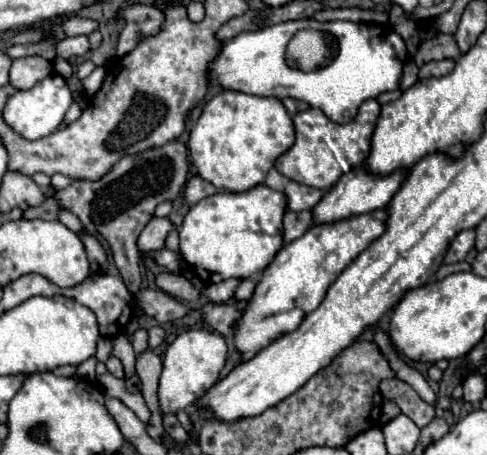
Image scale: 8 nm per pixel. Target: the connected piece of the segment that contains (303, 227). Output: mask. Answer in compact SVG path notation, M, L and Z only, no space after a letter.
M305 210L305 212L285 212L285 216L283 216L283 240L285 240L285 244L303 236L309 230L311 224L313 224L313 220L311 220L309 210Z

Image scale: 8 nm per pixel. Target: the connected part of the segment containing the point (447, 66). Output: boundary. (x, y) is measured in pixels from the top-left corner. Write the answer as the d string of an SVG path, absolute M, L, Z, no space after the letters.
M439 60L439 62L429 62L419 70L419 78L431 78L431 76L447 76L453 72L455 60Z

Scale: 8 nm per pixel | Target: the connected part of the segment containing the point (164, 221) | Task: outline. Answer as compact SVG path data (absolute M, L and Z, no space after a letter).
M151 218L149 224L143 228L137 240L137 248L141 252L157 252L165 248L165 240L169 232L173 230L173 224L169 218Z

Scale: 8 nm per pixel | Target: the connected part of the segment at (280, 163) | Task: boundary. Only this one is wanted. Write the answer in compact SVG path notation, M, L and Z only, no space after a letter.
M373 98L365 100L355 116L357 120L351 120L347 124L331 122L319 108L309 108L305 112L297 112L293 116L295 144L283 156L277 158L275 168L283 176L287 176L289 180L295 180L299 184L305 184L311 188L321 188L321 190L331 188L339 180L339 176L349 172L355 164L363 164L365 158L369 156L369 138L375 128L375 122L379 118L379 112L381 112L379 102Z

